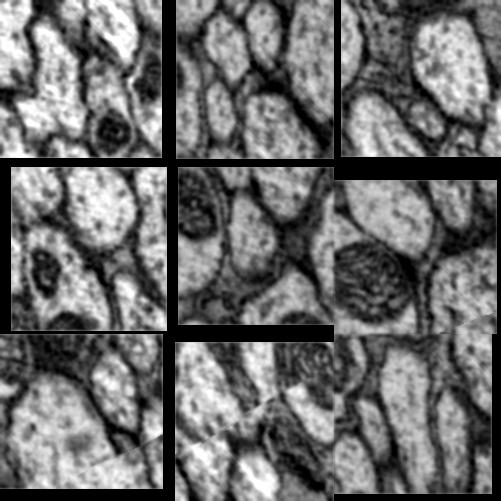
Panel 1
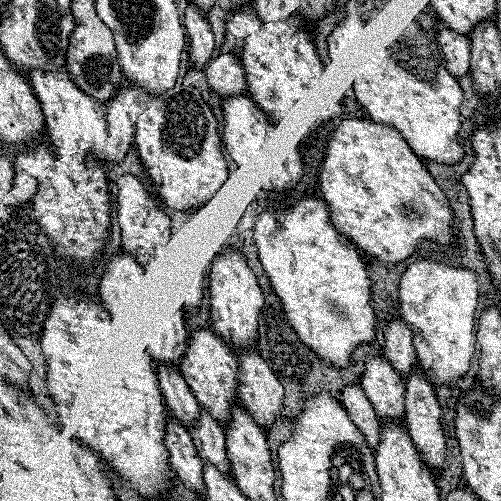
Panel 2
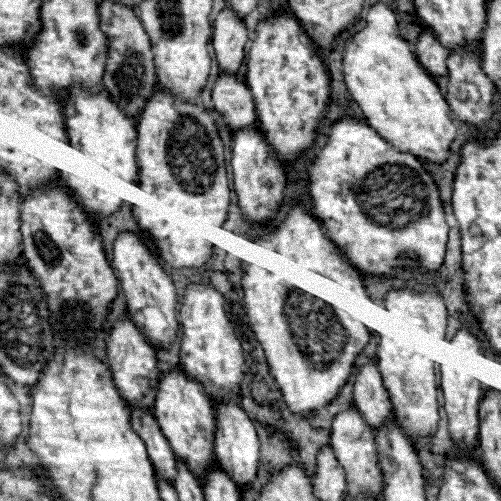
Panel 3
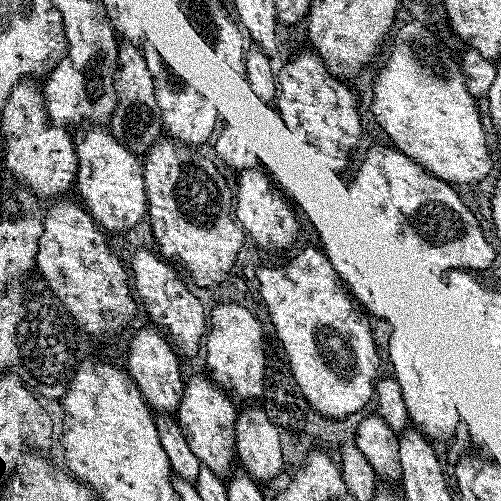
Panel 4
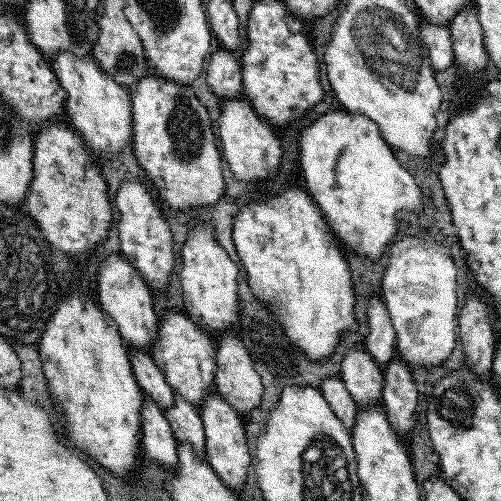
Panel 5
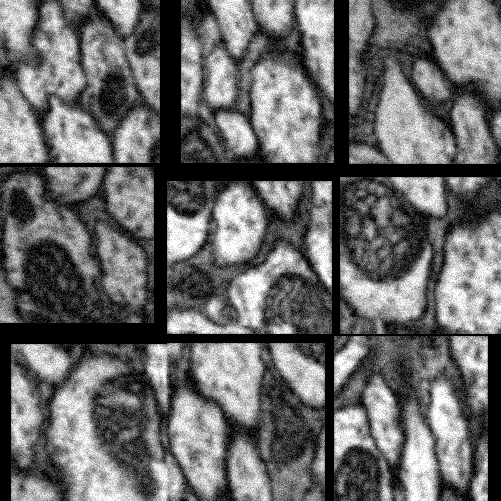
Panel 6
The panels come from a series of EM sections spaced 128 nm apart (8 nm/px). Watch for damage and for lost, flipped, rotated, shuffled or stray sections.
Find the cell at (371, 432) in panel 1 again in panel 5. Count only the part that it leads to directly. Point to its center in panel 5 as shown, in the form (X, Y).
(381, 343)

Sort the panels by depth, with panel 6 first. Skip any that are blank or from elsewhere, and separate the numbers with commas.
6, 1, 3, 4, 2, 5

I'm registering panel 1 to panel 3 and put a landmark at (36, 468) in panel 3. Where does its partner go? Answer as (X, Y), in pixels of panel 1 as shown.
(12, 468)

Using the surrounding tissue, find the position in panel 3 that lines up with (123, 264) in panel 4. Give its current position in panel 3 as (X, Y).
(103, 232)

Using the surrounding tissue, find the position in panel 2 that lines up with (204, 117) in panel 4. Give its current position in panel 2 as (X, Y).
(165, 78)

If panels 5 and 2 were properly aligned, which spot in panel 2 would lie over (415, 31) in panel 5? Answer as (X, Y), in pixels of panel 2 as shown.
(437, 29)

